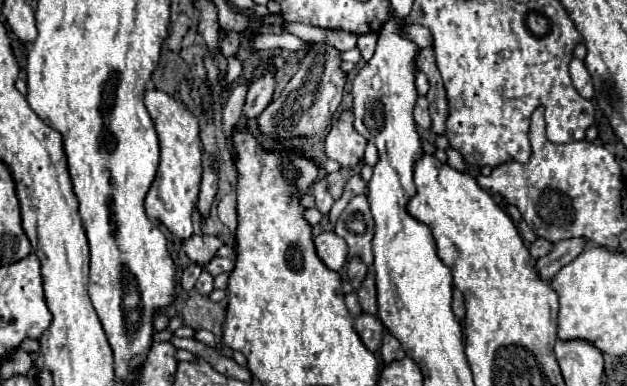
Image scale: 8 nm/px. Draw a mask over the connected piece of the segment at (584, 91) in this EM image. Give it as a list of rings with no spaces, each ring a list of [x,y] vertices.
[[[571,59],[569,63],[569,73],[571,73],[571,79],[573,79],[573,85],[575,89],[579,91],[579,95],[583,99],[591,99],[593,97],[593,85],[591,85],[591,77],[583,65],[581,59]]]

